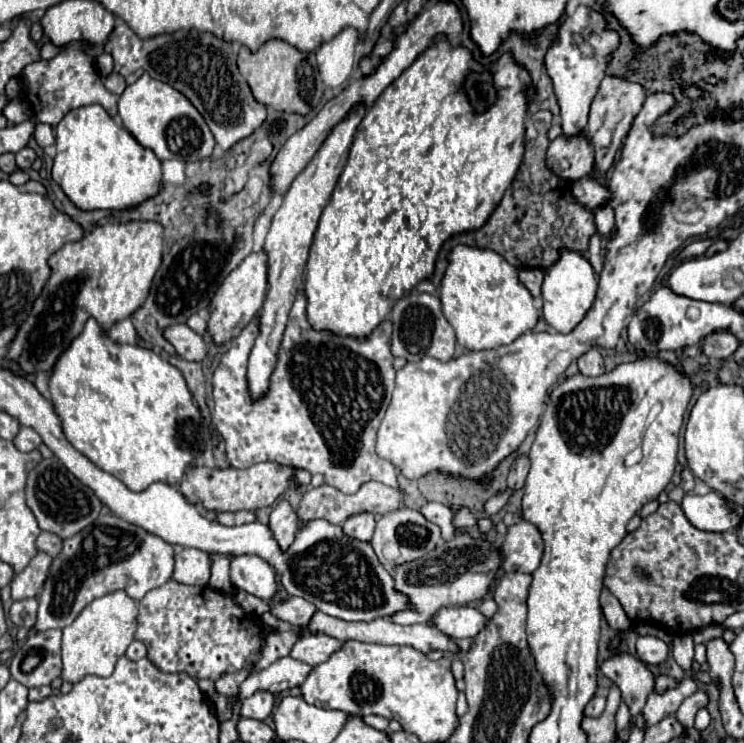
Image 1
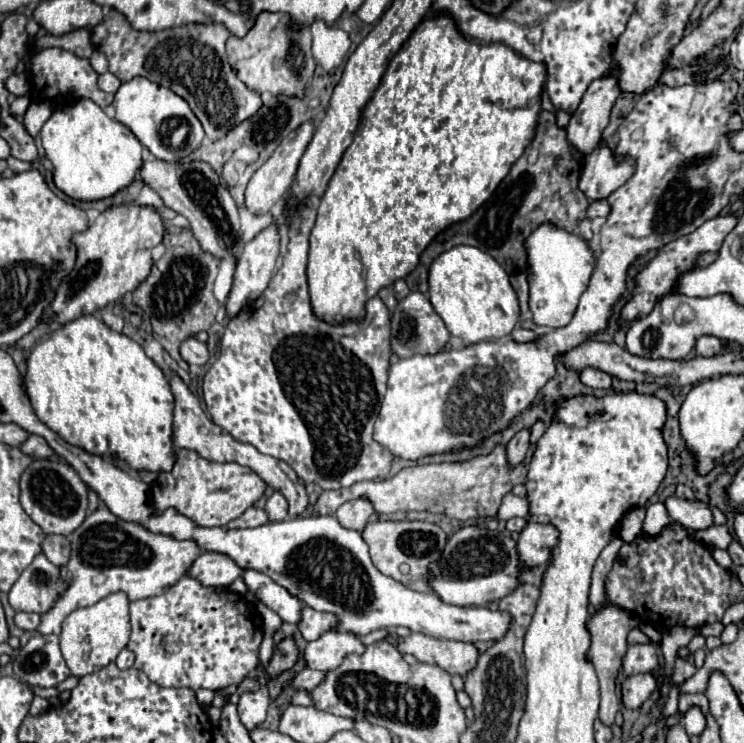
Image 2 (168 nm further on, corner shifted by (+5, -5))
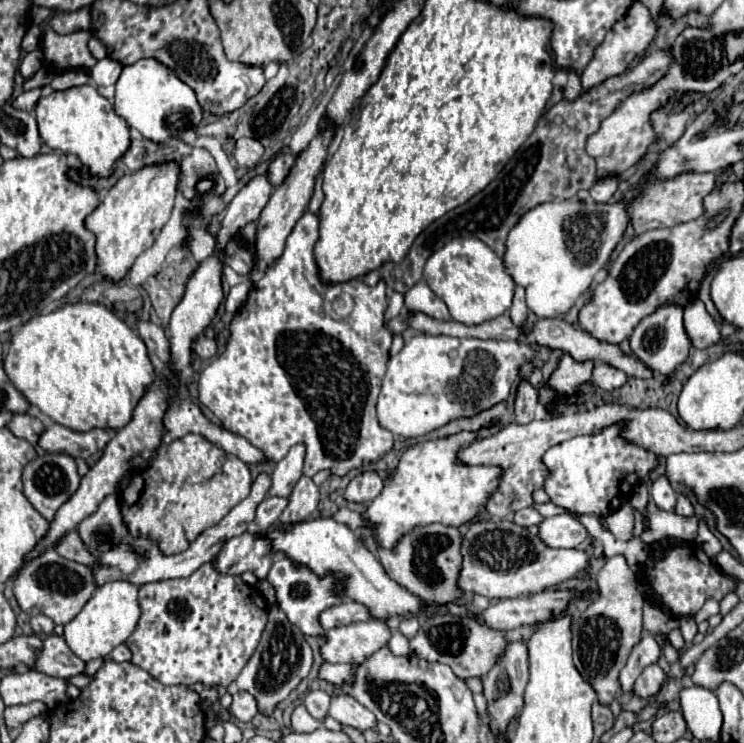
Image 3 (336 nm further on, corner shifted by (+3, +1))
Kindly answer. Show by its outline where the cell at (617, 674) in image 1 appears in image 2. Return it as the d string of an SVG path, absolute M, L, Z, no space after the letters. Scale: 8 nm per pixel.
M636 674L624 680L622 684L622 702L626 708L640 708L650 694L658 688L656 684L656 676L654 674Z

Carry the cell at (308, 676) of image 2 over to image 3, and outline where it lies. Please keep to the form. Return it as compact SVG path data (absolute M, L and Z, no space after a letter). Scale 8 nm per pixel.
M324 662L318 670L318 678L320 680L326 680L326 682L332 682L332 684L344 684L350 680L350 666L348 664L330 664L330 662Z

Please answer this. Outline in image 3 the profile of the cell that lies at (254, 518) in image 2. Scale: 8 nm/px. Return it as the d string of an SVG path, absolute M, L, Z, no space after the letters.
M266 496L256 508L256 520L254 522L258 524L258 528L266 530L272 524L276 524L282 510L286 508L286 504L288 504L286 498L270 498L270 496Z

